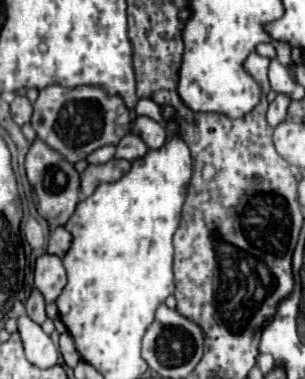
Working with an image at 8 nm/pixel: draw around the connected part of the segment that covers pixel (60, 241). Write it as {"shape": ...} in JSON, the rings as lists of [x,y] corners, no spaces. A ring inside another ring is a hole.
{"shape":[[[58,226],[58,228],[54,228],[54,230],[50,232],[48,252],[50,252],[50,254],[56,254],[56,256],[64,256],[64,254],[68,252],[70,244],[72,244],[72,236],[70,236],[70,232],[68,232],[66,228]]]}

